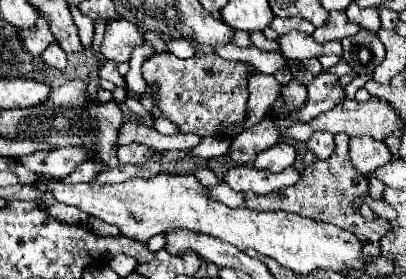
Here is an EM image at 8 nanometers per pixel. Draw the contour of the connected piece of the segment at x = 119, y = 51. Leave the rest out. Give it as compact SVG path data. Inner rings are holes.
M121 19L121 21L111 21L107 25L101 51L107 59L119 63L119 61L129 61L133 47L143 43L145 43L145 37L141 27Z

